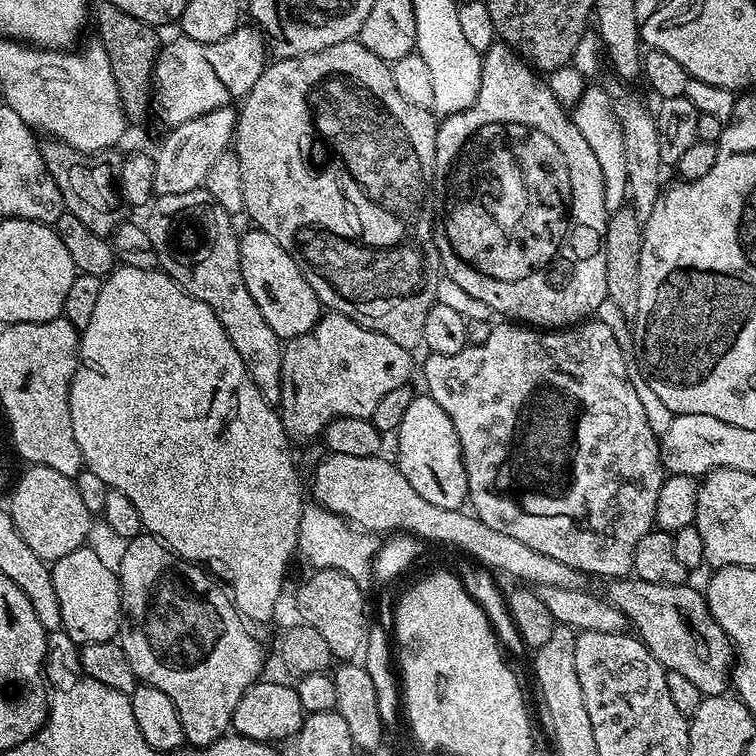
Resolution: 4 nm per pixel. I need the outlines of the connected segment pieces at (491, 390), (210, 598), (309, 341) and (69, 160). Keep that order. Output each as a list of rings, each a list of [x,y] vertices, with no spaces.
[[[589,318],[563,330],[541,330],[521,326],[516,322],[500,322],[489,332],[492,333],[481,344],[469,343],[468,347],[463,348],[458,354],[428,354],[424,360],[424,384],[428,387],[425,388],[427,395],[432,396],[434,402],[442,406],[442,410],[446,410],[458,434],[468,479],[467,503],[471,511],[493,530],[499,530],[501,534],[510,534],[510,538],[518,538],[518,542],[526,542],[526,546],[531,546],[542,554],[550,554],[550,558],[558,558],[558,562],[566,562],[579,572],[593,572],[596,576],[604,576],[603,578],[627,577],[632,572],[634,550],[638,542],[646,533],[653,531],[658,490],[662,488],[666,473],[664,463],[660,460],[660,441],[655,432],[650,430],[641,399],[638,398],[630,380],[629,357],[618,344],[614,330],[598,318]]]
[[[151,534],[133,536],[125,544],[128,545],[120,556],[118,579],[122,647],[130,662],[130,670],[134,670],[140,684],[162,690],[162,694],[168,695],[170,702],[174,702],[174,710],[178,710],[178,718],[182,722],[184,739],[191,747],[210,746],[231,729],[234,709],[238,707],[242,694],[261,679],[264,652],[259,642],[248,633],[249,625],[233,604],[231,595],[201,565],[183,560]]]
[[[329,311],[321,315],[320,321],[310,332],[287,341],[282,348],[278,411],[289,441],[323,437],[329,422],[337,418],[349,416],[367,420],[372,417],[374,406],[378,406],[381,398],[413,379],[412,356],[409,349],[398,346],[398,342],[390,342],[386,334],[378,334],[342,314]]]
[[[55,138],[45,139],[41,143],[40,153],[46,162],[46,170],[50,170],[50,178],[54,178],[62,194],[65,209],[94,234],[111,237],[122,220],[122,197],[118,191],[117,169],[113,165],[111,168],[104,158],[93,158]]]

